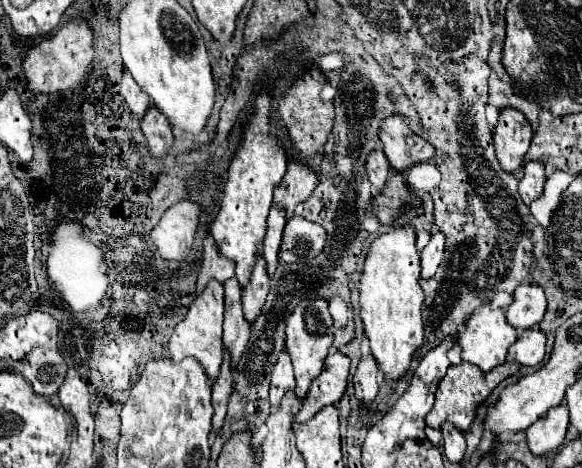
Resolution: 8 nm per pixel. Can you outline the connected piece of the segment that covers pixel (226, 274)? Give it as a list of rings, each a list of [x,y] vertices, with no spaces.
[[[208,236],[204,240],[204,260],[202,260],[202,270],[198,276],[198,290],[196,294],[200,294],[210,280],[218,280],[220,284],[228,278],[234,276],[234,266],[232,262],[228,262],[228,258],[224,258],[218,250],[216,244],[212,242],[212,238]]]

